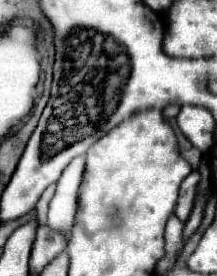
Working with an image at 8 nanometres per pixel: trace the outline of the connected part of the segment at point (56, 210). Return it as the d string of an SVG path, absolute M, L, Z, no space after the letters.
M75 157L57 181L55 197L49 203L49 227L69 233L73 227L73 217L77 211L77 189L83 177L85 157Z

